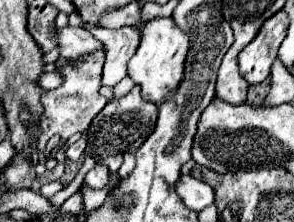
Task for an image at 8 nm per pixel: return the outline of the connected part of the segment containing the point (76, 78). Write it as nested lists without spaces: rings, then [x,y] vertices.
[[[100,51],[100,55],[92,55],[92,59],[74,59],[74,61],[70,61],[70,65],[60,67],[60,71],[64,75],[64,85],[54,89],[54,91],[46,91],[44,99],[42,99],[42,103],[44,103],[42,137],[36,143],[36,149],[40,155],[46,147],[46,141],[54,133],[58,133],[62,137],[62,143],[64,143],[74,133],[86,131],[90,121],[98,115],[98,111],[104,109],[108,99],[100,95],[102,67],[104,67],[104,51]]]

